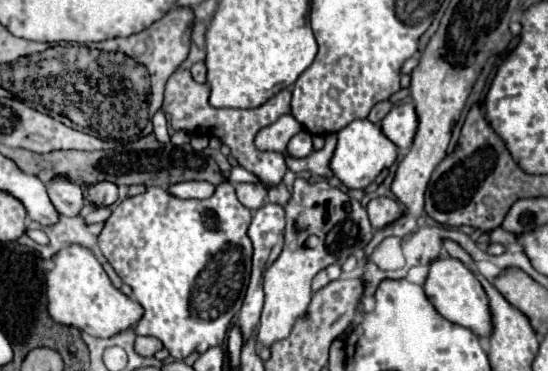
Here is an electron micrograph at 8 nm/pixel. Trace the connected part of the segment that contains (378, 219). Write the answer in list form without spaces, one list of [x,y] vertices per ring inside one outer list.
[[[374,198],[366,206],[370,224],[374,230],[388,226],[402,214],[402,206],[394,198]]]

